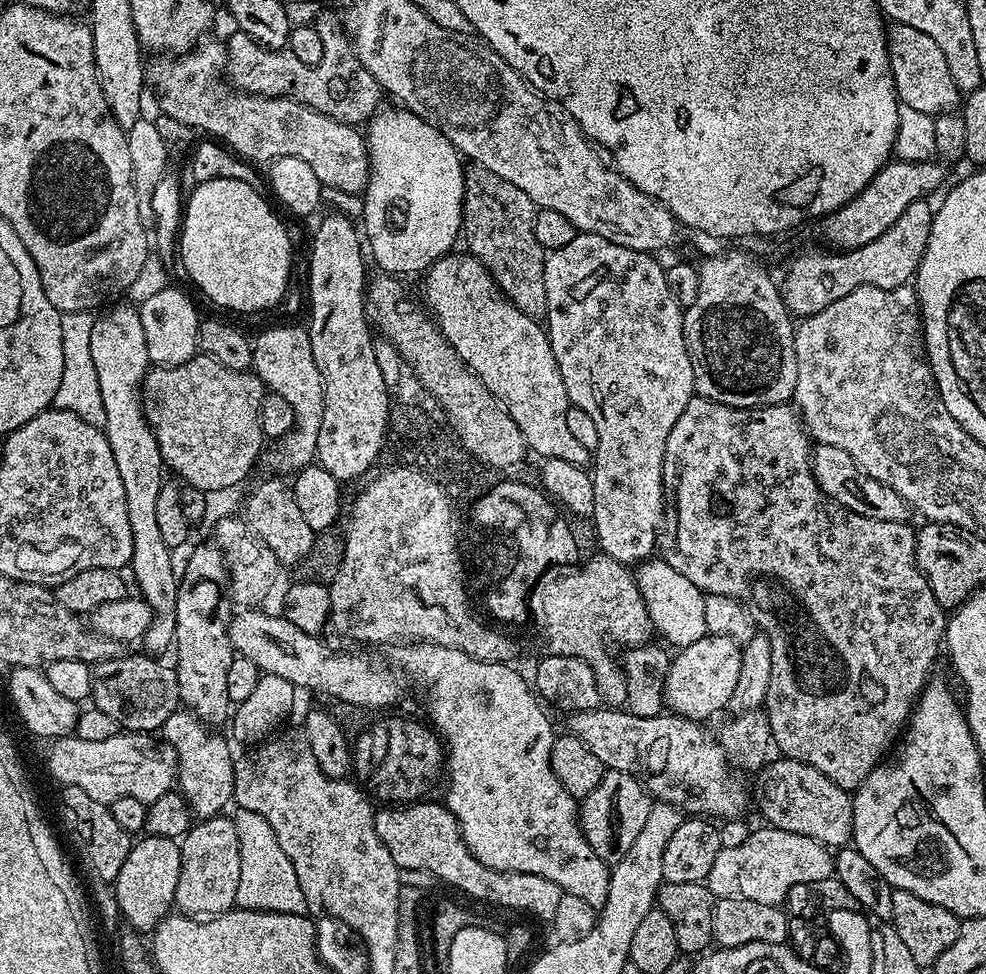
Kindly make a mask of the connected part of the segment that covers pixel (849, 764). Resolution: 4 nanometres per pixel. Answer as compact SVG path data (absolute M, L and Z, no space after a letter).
M693 394L690 402L686 402L686 410L678 414L678 422L674 422L670 438L666 438L662 478L670 501L670 516L676 519L676 525L672 528L672 536L663 537L662 558L674 566L678 574L690 578L690 582L694 582L700 592L709 596L722 594L726 598L734 598L748 609L757 629L771 642L773 676L762 708L770 722L773 745L777 749L780 747L785 757L814 766L838 787L854 790L901 739L908 717L912 715L924 685L933 675L936 655L942 652L946 612L934 598L934 590L930 590L924 571L916 561L917 529L911 528L908 522L878 522L878 518L862 518L862 514L854 514L854 510L845 510L841 504L834 503L814 478L813 455L814 448L804 422L791 403L771 404L761 408L731 408L707 400L705 396Z

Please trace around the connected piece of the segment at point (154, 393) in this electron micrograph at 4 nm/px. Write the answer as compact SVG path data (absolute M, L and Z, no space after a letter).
M197 354L178 366L149 367L142 385L144 416L152 427L154 438L160 447L165 465L184 479L189 488L197 488L205 494L220 492L240 484L252 472L260 447L266 437L260 425L260 411L266 395L266 386L255 371L239 372L222 366L213 356Z

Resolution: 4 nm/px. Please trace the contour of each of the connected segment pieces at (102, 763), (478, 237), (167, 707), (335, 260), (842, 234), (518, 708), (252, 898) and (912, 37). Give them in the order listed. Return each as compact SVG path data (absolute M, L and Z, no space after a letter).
M77 734L66 736L66 741L56 747L55 752L48 752L52 757L52 770L65 784L78 786L90 794L98 802L111 806L118 798L138 798L143 804L150 805L154 798L162 798L162 794L173 791L174 768L160 756L147 752L132 734L119 734L101 741L84 741Z
M472 164L464 169L464 227L463 239L468 239L467 251L486 266L486 270L496 279L504 299L509 300L518 310L527 316L540 318L548 311L546 306L546 282L544 281L544 258L546 250L534 238L534 218L538 209L536 203L526 198L523 190L518 190L506 178L498 178L498 174L490 174L490 170L481 164Z
M121 654L113 660L101 660L92 674L91 703L132 734L163 729L166 718L181 707L175 667L159 664L155 655L143 655Z
M333 215L321 222L312 240L312 253L308 256L306 300L312 303L312 321L307 321L306 327L314 350L314 362L324 383L324 413L318 430L316 460L330 470L336 480L347 482L358 478L376 463L383 449L388 429L390 389L378 370L374 332L364 309L366 252L362 247L362 236L347 216Z
M896 158L885 164L851 202L819 221L820 236L828 243L825 245L832 250L849 252L866 246L866 242L874 242L874 238L882 238L882 234L902 218L910 202L928 200L931 192L939 193L945 187L943 167L943 163L932 158L918 162Z
M412 642L401 648L404 648L400 652L401 666L414 679L421 680L424 683L425 690L428 691L429 718L427 717L427 719L430 721L431 727L442 737L442 743L446 749L446 780L448 776L446 807L454 814L470 854L474 854L474 858L478 858L478 862L482 862L484 866L490 866L499 872L538 874L542 878L550 878L550 882L554 882L564 892L575 894L576 897L582 898L585 902L590 902L590 906L594 906L597 910L603 908L606 902L607 890L610 886L610 864L609 861L598 858L598 854L594 854L590 842L586 842L584 831L580 829L577 797L570 795L566 790L566 786L562 786L562 782L558 780L558 774L554 774L552 769L552 741L554 739L552 720L544 713L546 711L545 705L538 699L533 685L529 681L527 684L512 669L513 665L508 662L491 664L485 660L470 658L470 654L462 654L462 650L454 650L453 648L427 642Z
M239 809L235 813L238 830L238 850L242 853L242 875L238 878L238 894L235 907L259 912L277 912L278 914L305 915L306 894L302 894L302 886L298 886L298 874L294 874L294 862L282 850L274 830L270 830L270 822L262 818L262 814L254 814L254 810Z
M895 22L889 23L886 31L890 70L896 87L896 99L901 105L933 118L944 112L956 112L961 107L962 94L958 86L954 86L954 78L950 78L946 58L942 55L942 49L934 43L934 38L922 34L922 30L914 30L914 26Z

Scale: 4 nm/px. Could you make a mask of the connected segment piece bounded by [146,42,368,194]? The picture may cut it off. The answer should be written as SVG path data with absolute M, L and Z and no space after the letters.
M201 43L191 52L164 54L147 65L146 80L156 91L156 100L160 103L159 111L170 118L178 118L178 122L186 122L186 126L195 128L217 141L223 142L237 156L249 162L271 162L278 158L302 158L302 162L314 169L321 185L325 189L336 189L351 193L363 193L368 185L368 141L359 127L343 124L341 120L330 118L302 102L287 96L255 96L253 92L208 92L225 71L228 62L228 50L223 43Z

